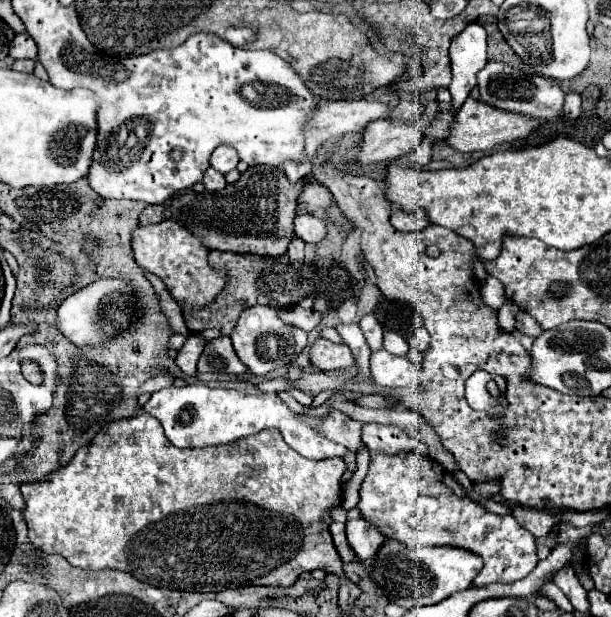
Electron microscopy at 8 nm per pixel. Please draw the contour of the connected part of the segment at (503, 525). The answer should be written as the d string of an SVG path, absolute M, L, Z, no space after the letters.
M398 452L398 454L372 454L368 476L360 488L360 500L356 504L360 516L378 526L386 538L398 540L408 548L424 546L460 546L484 560L484 568L476 578L476 586L488 586L492 582L516 582L528 576L536 564L536 538L524 530L514 516L498 516L488 512L482 504L472 500L466 490L456 482L452 472L442 470L442 464L420 454L420 452Z

